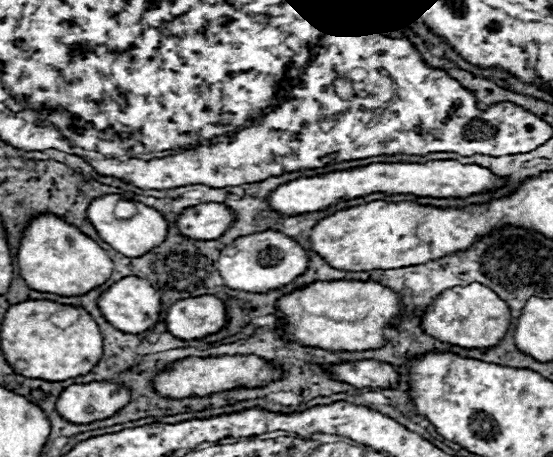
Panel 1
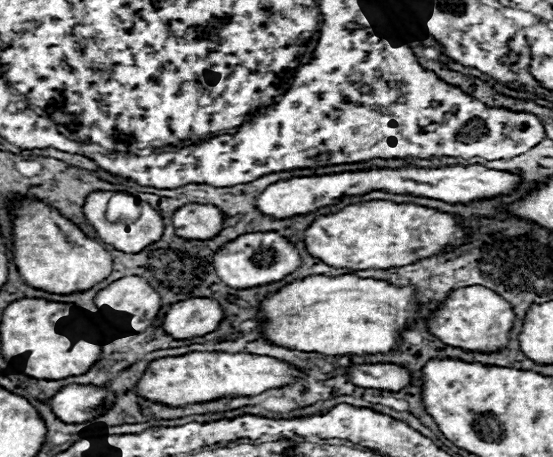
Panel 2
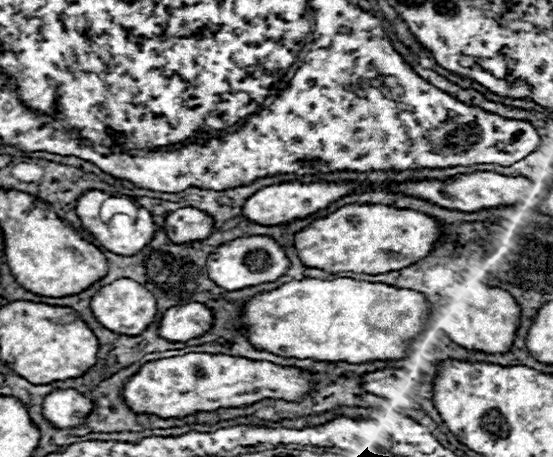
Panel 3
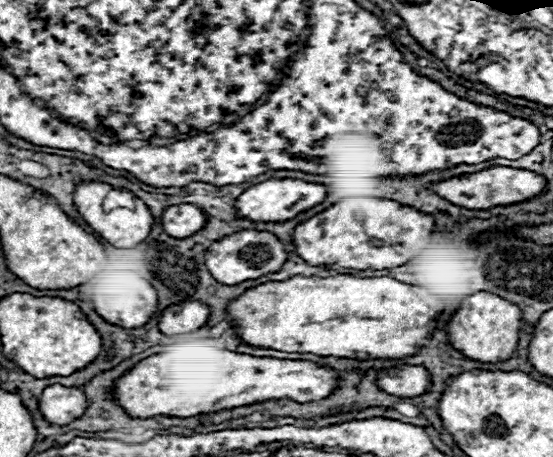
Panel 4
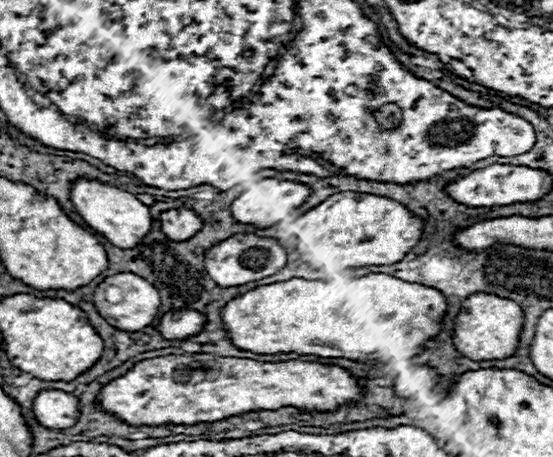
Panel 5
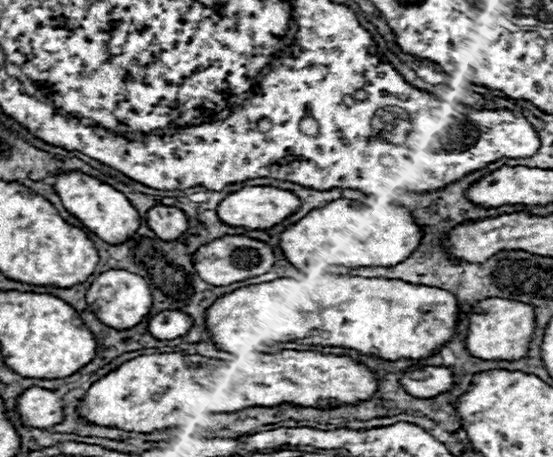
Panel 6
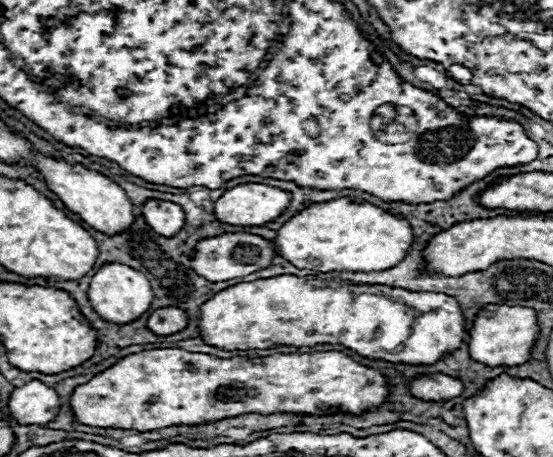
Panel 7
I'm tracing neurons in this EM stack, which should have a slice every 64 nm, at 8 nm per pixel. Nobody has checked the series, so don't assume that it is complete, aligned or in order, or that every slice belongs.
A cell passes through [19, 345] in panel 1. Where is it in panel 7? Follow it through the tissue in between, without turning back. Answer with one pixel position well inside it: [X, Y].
[43, 331]

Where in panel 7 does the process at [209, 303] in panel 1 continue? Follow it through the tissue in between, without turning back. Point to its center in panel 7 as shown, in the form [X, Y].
[165, 322]

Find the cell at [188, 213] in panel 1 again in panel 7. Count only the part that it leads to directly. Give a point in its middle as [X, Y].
[166, 217]

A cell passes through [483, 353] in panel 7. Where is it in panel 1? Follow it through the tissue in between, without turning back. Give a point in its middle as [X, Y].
[473, 317]

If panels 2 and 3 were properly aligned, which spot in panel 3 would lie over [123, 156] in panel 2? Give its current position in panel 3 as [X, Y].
[120, 161]

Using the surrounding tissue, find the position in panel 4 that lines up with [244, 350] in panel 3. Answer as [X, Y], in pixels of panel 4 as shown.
[247, 345]

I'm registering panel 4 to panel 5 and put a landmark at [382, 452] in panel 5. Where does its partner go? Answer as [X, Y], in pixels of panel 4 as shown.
[378, 448]

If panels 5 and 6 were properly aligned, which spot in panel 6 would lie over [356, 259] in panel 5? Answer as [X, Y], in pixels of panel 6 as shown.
[362, 258]

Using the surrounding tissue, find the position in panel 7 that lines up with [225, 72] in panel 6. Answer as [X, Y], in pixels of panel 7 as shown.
[227, 69]

